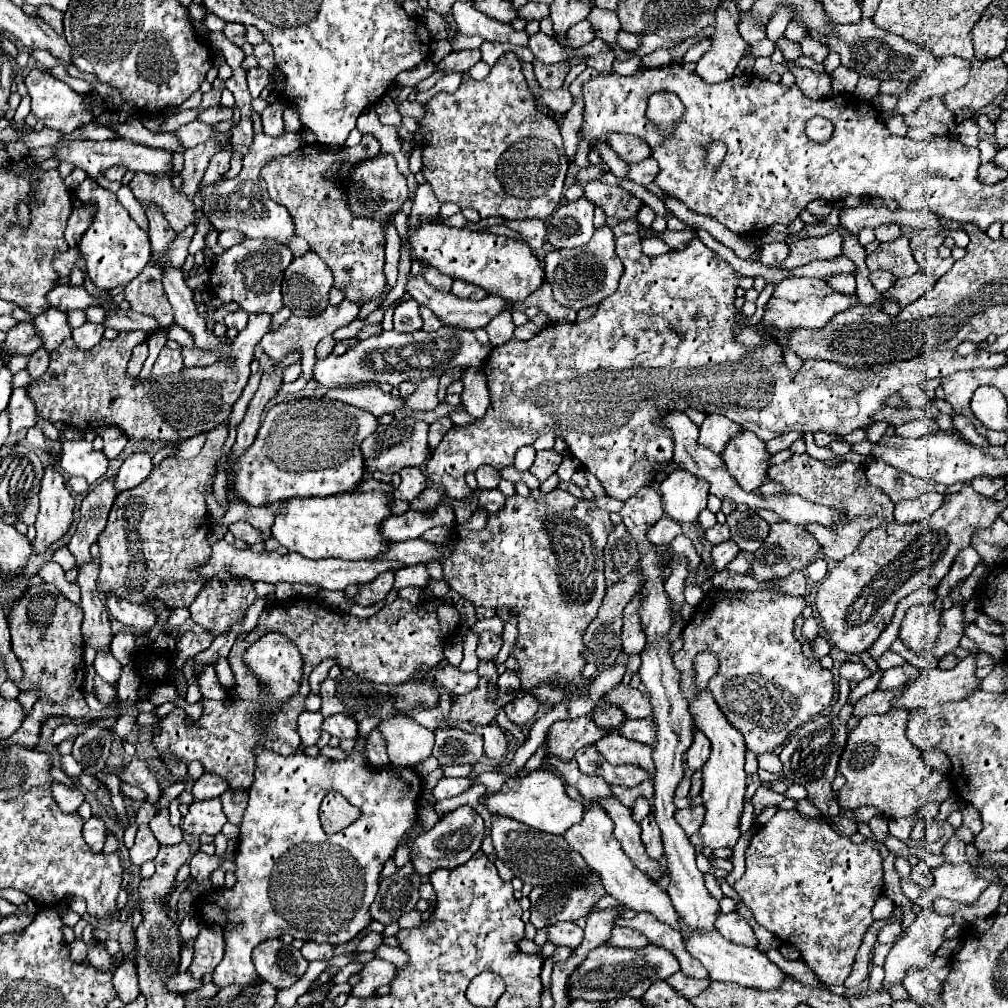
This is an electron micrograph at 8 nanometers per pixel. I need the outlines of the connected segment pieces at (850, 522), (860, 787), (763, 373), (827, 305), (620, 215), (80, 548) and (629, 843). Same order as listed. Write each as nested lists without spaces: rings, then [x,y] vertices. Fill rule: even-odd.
[[[795,454],[791,460],[783,464],[773,464],[769,476],[775,482],[783,484],[787,494],[799,494],[809,502],[817,502],[841,510],[841,514],[845,514],[845,522],[835,522],[835,526],[817,526],[817,524],[805,526],[807,532],[813,534],[821,544],[823,556],[833,562],[839,562],[845,556],[853,554],[853,550],[859,546],[867,530],[893,522],[893,502],[885,492],[877,490],[867,482],[865,468],[859,464],[839,462],[837,466],[827,466],[825,462],[813,460],[809,454]]]
[[[893,708],[887,714],[861,718],[857,728],[849,732],[839,762],[839,774],[847,778],[847,784],[839,792],[841,808],[875,806],[885,818],[901,818],[913,814],[921,806],[919,794],[924,794],[921,788],[927,786],[922,778],[931,768],[923,762],[919,748],[907,740],[907,720],[909,710]]]
[[[627,234],[627,236],[621,236],[615,240],[615,248],[617,248],[617,256],[619,260],[623,262],[625,266],[625,272],[621,276],[621,282],[619,282],[619,288],[615,294],[611,294],[609,298],[605,298],[599,306],[597,306],[597,312],[585,320],[585,322],[565,322],[565,324],[557,324],[557,322],[551,322],[547,324],[545,328],[541,328],[531,340],[517,340],[517,338],[511,338],[509,342],[505,342],[505,346],[497,346],[491,350],[489,358],[485,360],[483,364],[483,372],[487,376],[487,386],[489,386],[489,394],[491,394],[491,404],[487,408],[487,414],[483,418],[477,418],[473,424],[467,424],[467,426],[451,426],[449,432],[443,436],[443,440],[439,442],[439,446],[433,450],[433,456],[431,460],[427,460],[427,478],[441,486],[445,490],[447,496],[451,498],[465,498],[467,496],[467,482],[465,482],[465,474],[467,472],[475,472],[479,466],[483,464],[489,464],[493,466],[495,470],[501,470],[505,466],[511,466],[513,460],[515,460],[515,452],[521,448],[521,446],[529,446],[533,444],[541,434],[545,432],[551,432],[555,430],[557,436],[561,436],[569,448],[569,452],[583,464],[583,468],[587,468],[591,474],[595,474],[599,478],[599,482],[603,484],[607,496],[613,496],[617,500],[629,500],[631,496],[637,494],[637,490],[641,490],[643,486],[649,486],[655,478],[655,472],[659,470],[661,464],[667,464],[673,456],[673,438],[669,434],[669,430],[665,430],[661,424],[659,424],[659,416],[669,412],[669,410],[687,410],[687,408],[697,408],[705,414],[711,414],[711,412],[719,412],[719,414],[725,414],[727,418],[731,418],[733,422],[739,422],[745,430],[751,430],[757,434],[757,438],[761,440],[773,440],[785,432],[791,432],[791,430],[801,430],[801,432],[829,432],[829,434],[841,434],[841,436],[847,436],[851,430],[855,428],[861,428],[861,426],[867,426],[867,424],[873,424],[871,422],[871,416],[875,412],[879,412],[883,406],[885,406],[885,398],[899,392],[901,386],[905,384],[921,384],[923,380],[931,380],[931,378],[937,378],[937,376],[947,376],[947,374],[953,374],[953,372],[959,372],[959,370],[973,370],[973,368],[1001,368],[1003,364],[1007,364],[1007,356],[1005,354],[991,354],[991,352],[983,352],[983,350],[977,350],[977,352],[971,352],[969,356],[959,356],[955,350],[945,350],[945,352],[929,352],[929,354],[921,354],[913,360],[907,360],[907,362],[895,362],[895,364],[883,364],[883,366],[875,366],[873,370],[869,372],[859,372],[855,368],[845,368],[841,364],[835,364],[835,362],[825,362],[825,360],[807,360],[803,362],[803,368],[801,372],[791,378],[787,368],[785,368],[785,362],[783,362],[783,356],[781,356],[781,350],[777,346],[777,342],[771,342],[769,346],[757,346],[753,350],[745,350],[745,346],[737,344],[735,342],[735,328],[737,326],[745,326],[739,318],[737,318],[737,312],[735,312],[735,290],[739,288],[739,274],[727,264],[723,262],[717,254],[713,254],[697,236],[687,244],[685,250],[671,250],[663,256],[645,256],[641,252],[641,238],[637,234]]]
[[[837,292],[825,298],[809,296],[799,302],[771,298],[765,306],[763,324],[775,326],[779,330],[821,328],[833,318],[833,314],[843,312],[855,304],[859,304],[857,296],[845,296]]]
[[[599,180],[585,184],[585,198],[593,206],[599,206],[605,212],[605,216],[615,218],[619,222],[635,218],[639,208],[643,206],[643,202],[629,194],[627,190],[619,186],[607,186]]]
[[[113,478],[101,482],[101,486],[95,486],[93,490],[87,492],[81,504],[81,520],[79,520],[79,530],[73,534],[69,542],[69,550],[77,560],[77,566],[83,566],[89,562],[89,546],[99,538],[99,534],[105,530],[107,524],[107,514],[113,506],[113,494],[117,496],[117,490],[113,486]]]
[[[617,798],[601,800],[601,806],[615,822],[615,838],[621,842],[625,854],[633,860],[633,864],[643,870],[651,880],[659,880],[663,876],[661,864],[647,856],[645,844],[641,840],[641,824],[633,820],[633,814],[627,806],[623,806]]]

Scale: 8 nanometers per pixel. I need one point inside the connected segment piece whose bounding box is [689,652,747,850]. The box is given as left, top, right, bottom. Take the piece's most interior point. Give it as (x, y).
(724, 781)

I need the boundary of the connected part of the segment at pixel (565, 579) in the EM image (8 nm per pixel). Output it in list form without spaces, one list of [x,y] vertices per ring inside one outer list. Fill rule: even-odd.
[[[531,490],[529,498],[519,494],[507,498],[501,512],[491,514],[487,528],[481,532],[455,530],[455,538],[447,544],[453,546],[453,554],[443,560],[443,574],[461,598],[483,608],[509,608],[517,612],[519,618],[519,638],[511,656],[519,662],[521,688],[527,692],[541,682],[557,682],[577,696],[587,694],[587,682],[581,676],[585,664],[583,652],[583,632],[589,622],[597,616],[601,600],[605,596],[603,578],[603,548],[613,524],[609,514],[597,510],[589,500],[577,500],[565,490],[553,490],[543,494],[541,490]]]

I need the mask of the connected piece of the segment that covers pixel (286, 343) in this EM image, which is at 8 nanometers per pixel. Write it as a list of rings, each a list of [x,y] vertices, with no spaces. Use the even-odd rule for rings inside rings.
[[[343,300],[343,302],[337,304],[337,306],[327,306],[327,310],[325,310],[323,314],[319,314],[317,318],[291,316],[279,330],[265,334],[265,338],[259,342],[259,346],[261,346],[275,362],[281,362],[289,350],[301,350],[301,376],[295,382],[283,383],[281,390],[284,393],[296,393],[305,388],[306,384],[313,377],[313,364],[317,362],[315,348],[317,344],[319,344],[319,340],[325,338],[325,336],[331,336],[339,326],[347,326],[349,322],[353,322],[353,320],[357,318],[359,310],[361,310],[361,302],[347,302],[347,300]]]

